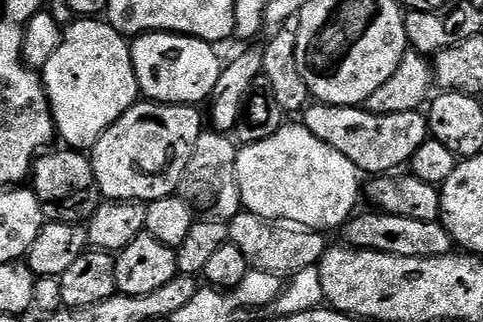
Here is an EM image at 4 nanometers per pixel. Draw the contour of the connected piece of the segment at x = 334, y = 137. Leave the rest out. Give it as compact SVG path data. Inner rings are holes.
M308 104L301 124L349 159L363 175L391 175L408 164L411 156L429 140L427 118L422 112L405 111L401 115L377 115L357 105Z

